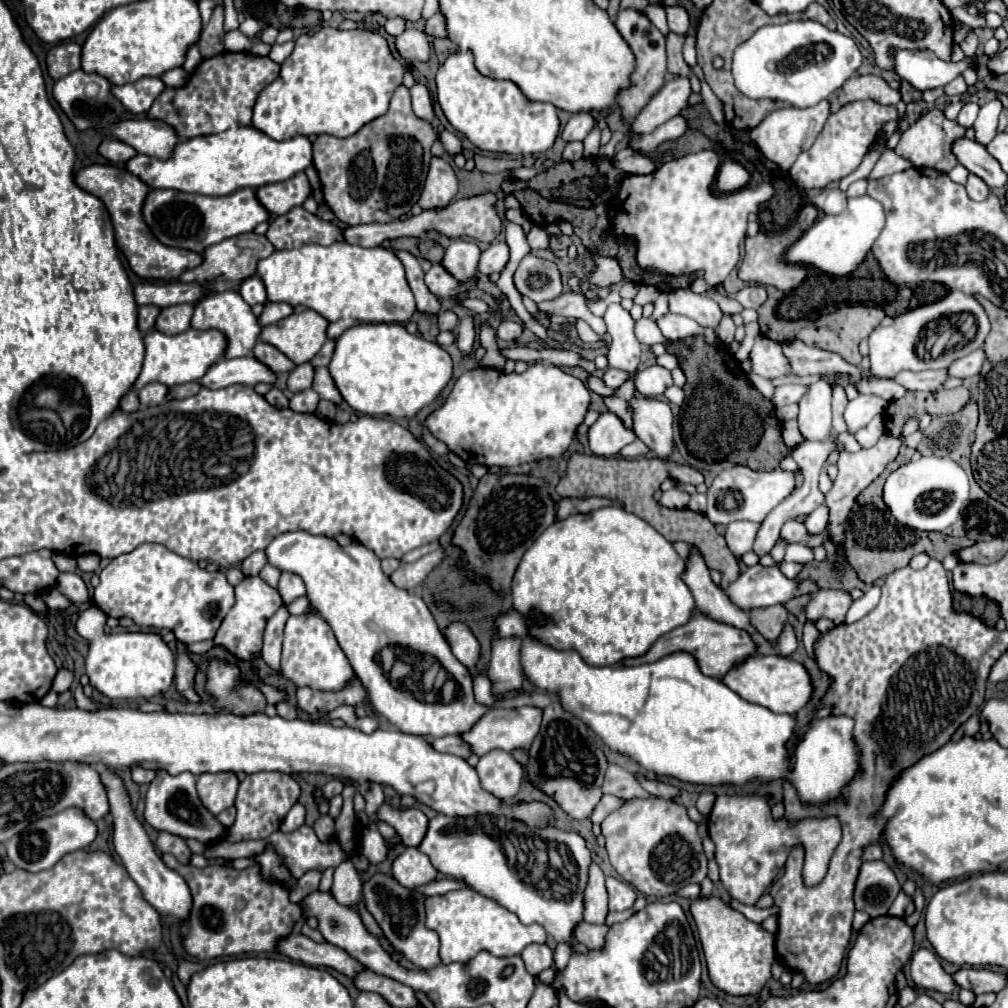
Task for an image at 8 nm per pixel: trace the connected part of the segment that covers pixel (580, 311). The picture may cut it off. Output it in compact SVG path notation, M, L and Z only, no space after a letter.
M566 292L562 296L558 296L556 300L550 300L550 302L540 302L538 308L542 312L546 312L548 316L554 316L554 314L560 314L560 316L574 316L574 318L582 318L586 320L596 332L604 332L604 326L602 326L602 320L600 318L594 318L588 310L588 304L586 304L586 294L574 294L574 292Z

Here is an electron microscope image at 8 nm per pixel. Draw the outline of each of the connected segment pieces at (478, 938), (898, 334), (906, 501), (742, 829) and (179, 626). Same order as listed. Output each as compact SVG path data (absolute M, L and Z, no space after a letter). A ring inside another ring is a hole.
M464 888L464 890L456 890L456 892L448 892L446 896L434 896L426 900L426 926L436 930L440 936L440 958L444 964L452 964L452 962L468 962L472 960L472 956L476 956L480 950L486 950L494 956L516 956L520 954L528 944L532 942L546 942L546 930L540 924L522 924L518 920L516 914L508 912L504 906L500 906L498 902L478 894L472 888Z
M950 292L942 300L918 306L914 310L908 310L908 312L896 316L890 326L878 326L878 328L874 328L874 332L868 338L868 344L870 344L870 378L872 380L884 380L884 378L894 378L902 370L914 370L916 372L916 370L928 370L928 368L944 368L944 366L948 366L954 358L938 358L938 360L930 360L930 362L918 358L916 356L916 334L920 334L920 330L930 320L940 318L942 314L956 314L956 312L970 312L970 314L974 314L974 318L978 318L976 338L972 342L968 342L962 350L958 350L956 358L960 358L960 356L972 352L972 350L980 348L984 344L984 338L990 332L990 322L988 322L988 316L986 316L984 308L974 300L974 296L968 296L964 292Z
M922 456L896 468L886 478L882 500L900 524L920 531L941 532L950 536L944 530L962 522L964 510L970 503L969 490L968 476L956 462L948 458Z
M722 794L716 798L716 804L708 818L708 834L716 844L716 862L720 866L720 880L724 888L742 904L754 906L764 890L772 884L778 872L784 868L784 862L792 848L802 846L806 852L804 860L804 880L808 886L818 884L828 870L832 852L836 850L842 828L836 816L826 818L804 818L792 822L788 818L774 820L766 796L760 794ZM748 860L758 862L758 872L748 876L742 868Z
M140 544L132 552L110 560L110 564L100 572L100 584L94 588L92 602L112 618L130 616L140 627L172 630L180 642L192 644L212 640L236 600L234 588L226 580L224 572L208 572L200 568L198 562L182 558L176 552L164 548L162 544Z

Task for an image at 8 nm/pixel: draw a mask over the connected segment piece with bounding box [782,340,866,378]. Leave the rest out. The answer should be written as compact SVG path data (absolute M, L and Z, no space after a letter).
M802 340L784 342L782 350L784 350L784 356L788 358L790 372L800 378L812 376L812 374L834 374L834 372L852 374L852 376L866 374L864 368L848 364L842 356L838 356L834 352L820 350L820 348L806 346Z

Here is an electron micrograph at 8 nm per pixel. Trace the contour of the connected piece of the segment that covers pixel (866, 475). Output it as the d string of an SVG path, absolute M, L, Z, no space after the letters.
M884 434L880 436L880 440L872 446L872 448L862 448L858 452L840 452L840 460L838 460L838 478L834 482L834 486L830 488L830 492L826 492L826 506L830 510L828 516L828 524L826 524L826 532L832 540L832 544L836 546L836 554L834 554L834 562L832 566L836 570L842 570L846 566L846 550L844 550L844 538L846 538L846 518L858 498L858 494L874 480L878 478L878 474L886 468L888 462L892 462L898 454L898 448L902 446L900 436L890 436Z

